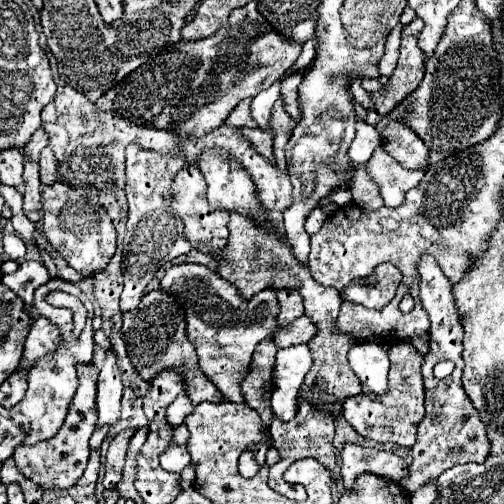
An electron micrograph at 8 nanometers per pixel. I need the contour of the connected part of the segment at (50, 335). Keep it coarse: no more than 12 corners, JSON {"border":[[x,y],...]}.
{"border":[[38,318],[26,336],[28,364],[60,344],[60,332],[46,318]]}

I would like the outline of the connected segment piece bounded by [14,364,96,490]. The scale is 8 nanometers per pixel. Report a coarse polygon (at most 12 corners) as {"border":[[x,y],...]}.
{"border":[[96,368],[60,432],[14,450],[16,468],[42,490],[78,484],[96,430]]}

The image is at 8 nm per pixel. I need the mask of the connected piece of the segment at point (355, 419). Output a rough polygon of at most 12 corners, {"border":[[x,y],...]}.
{"border":[[390,346],[386,394],[346,398],[344,418],[410,448],[424,418],[424,356]]}

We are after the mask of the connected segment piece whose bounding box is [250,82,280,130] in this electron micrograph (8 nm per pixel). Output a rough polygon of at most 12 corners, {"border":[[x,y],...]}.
{"border":[[280,82],[252,98],[252,118],[270,130],[270,112],[280,98]]}

